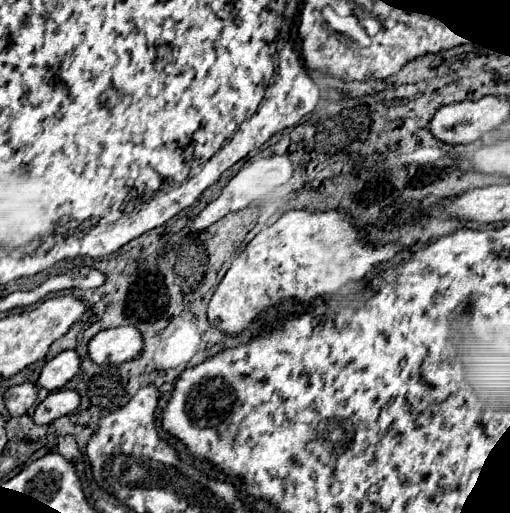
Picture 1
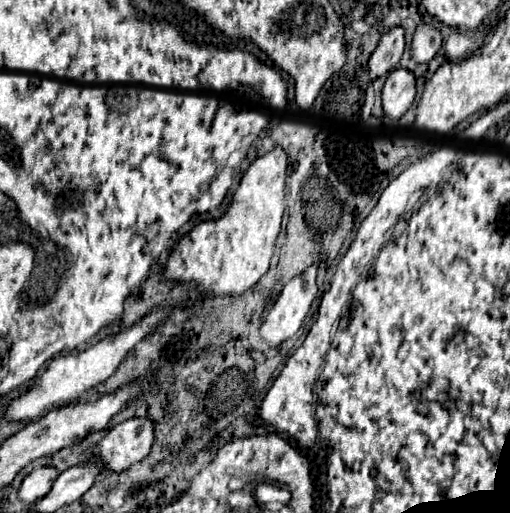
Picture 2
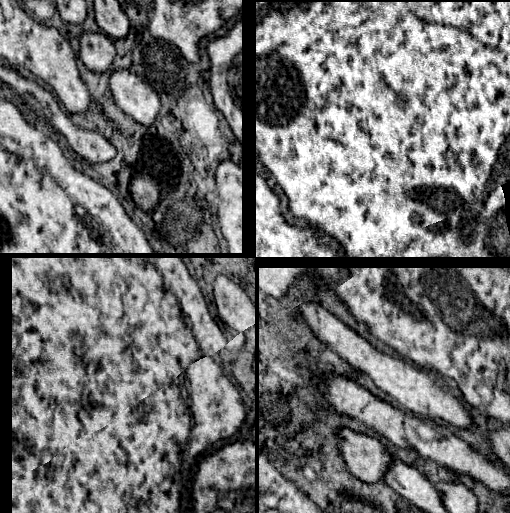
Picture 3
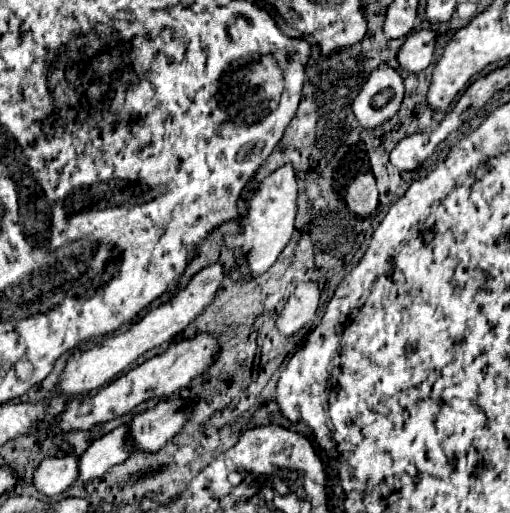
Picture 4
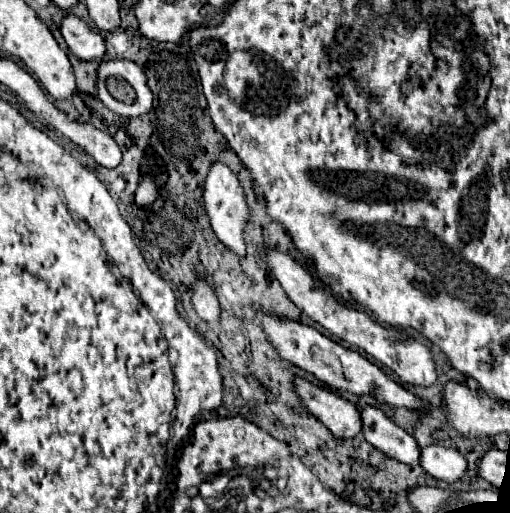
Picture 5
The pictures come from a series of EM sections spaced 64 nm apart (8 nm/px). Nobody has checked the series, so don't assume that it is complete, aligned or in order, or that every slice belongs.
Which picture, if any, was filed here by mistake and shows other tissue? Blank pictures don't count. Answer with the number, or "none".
none

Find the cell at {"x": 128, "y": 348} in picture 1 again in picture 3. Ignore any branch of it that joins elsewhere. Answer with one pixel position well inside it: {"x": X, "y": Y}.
{"x": 133, "y": 95}

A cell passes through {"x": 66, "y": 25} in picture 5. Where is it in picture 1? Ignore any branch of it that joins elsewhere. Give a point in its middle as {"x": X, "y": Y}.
{"x": 61, "y": 368}

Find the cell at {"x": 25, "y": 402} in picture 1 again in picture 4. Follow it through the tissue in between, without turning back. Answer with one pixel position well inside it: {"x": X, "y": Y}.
{"x": 440, "y": 5}

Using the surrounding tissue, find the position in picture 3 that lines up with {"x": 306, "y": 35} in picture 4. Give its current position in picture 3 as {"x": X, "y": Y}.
{"x": 199, "y": 25}

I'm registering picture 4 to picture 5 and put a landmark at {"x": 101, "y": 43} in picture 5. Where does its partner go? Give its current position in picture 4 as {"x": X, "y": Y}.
{"x": 408, "y": 43}

